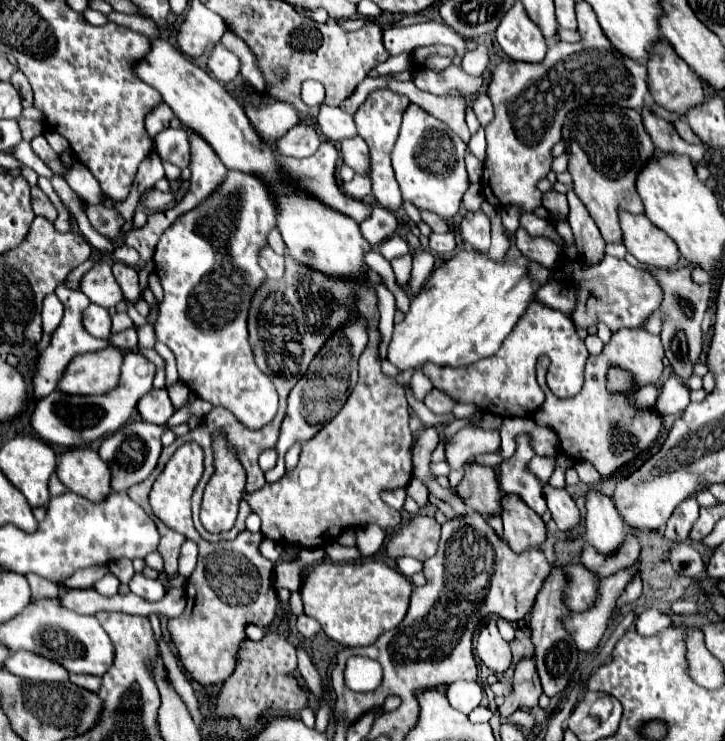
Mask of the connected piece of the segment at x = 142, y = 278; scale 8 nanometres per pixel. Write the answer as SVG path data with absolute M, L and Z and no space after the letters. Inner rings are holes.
M151 260L145 264L145 266L138 272L139 273L139 283L141 286L141 296L133 301L131 304L135 304L143 298L144 290L148 287L148 276L154 271L154 262Z

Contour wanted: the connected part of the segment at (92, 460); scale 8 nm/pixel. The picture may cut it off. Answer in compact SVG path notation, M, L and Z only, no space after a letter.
M71 448L59 456L59 480L87 500L103 500L111 492L111 476L107 464L91 448Z

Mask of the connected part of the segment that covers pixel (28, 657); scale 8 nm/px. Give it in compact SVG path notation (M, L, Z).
M35 652L11 654L5 662L5 668L9 672L13 672L15 676L41 680L41 682L65 682L65 680L69 680L69 672L61 664L57 664L49 658L43 658Z

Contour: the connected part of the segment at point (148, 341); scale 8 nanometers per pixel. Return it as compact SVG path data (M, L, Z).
M147 322L147 324L143 324L143 326L139 326L139 328L137 328L137 332L139 332L139 346L143 346L143 348L153 348L153 346L155 346L153 328L151 328L151 324L149 324L149 322Z

